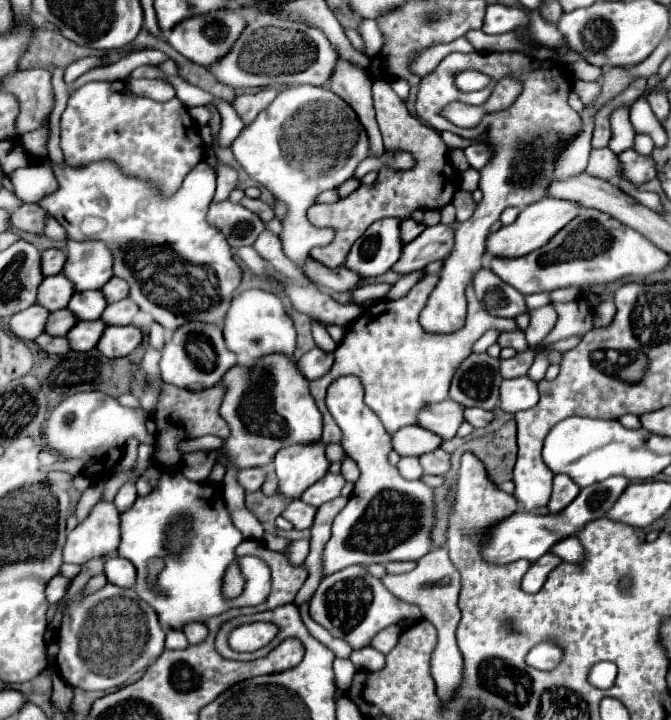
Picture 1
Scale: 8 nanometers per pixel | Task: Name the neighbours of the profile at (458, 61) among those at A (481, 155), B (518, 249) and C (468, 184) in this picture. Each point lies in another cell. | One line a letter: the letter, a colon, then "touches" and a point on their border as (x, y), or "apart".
A: touches (490, 155)
B: touches (534, 202)
C: touches (479, 178)

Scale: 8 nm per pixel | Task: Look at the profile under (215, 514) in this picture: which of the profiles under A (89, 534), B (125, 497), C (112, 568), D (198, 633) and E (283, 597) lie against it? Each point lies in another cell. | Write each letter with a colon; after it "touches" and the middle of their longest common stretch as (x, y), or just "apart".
A: touches (120, 535)
B: touches (130, 507)
C: touches (133, 565)
D: touches (190, 621)
E: touches (269, 573)

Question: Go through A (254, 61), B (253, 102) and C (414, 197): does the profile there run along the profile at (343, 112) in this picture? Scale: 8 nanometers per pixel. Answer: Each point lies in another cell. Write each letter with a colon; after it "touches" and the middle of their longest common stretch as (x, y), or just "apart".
A: touches (309, 85)
B: touches (263, 110)
C: touches (318, 225)

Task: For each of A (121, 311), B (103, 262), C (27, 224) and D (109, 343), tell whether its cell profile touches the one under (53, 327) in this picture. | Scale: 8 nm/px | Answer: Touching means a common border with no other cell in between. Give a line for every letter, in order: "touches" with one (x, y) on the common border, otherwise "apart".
A: apart
B: apart
C: apart
D: apart

